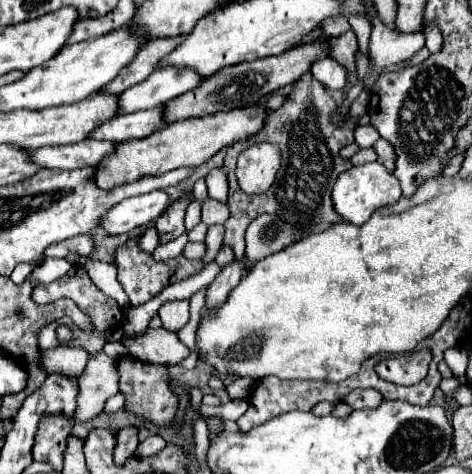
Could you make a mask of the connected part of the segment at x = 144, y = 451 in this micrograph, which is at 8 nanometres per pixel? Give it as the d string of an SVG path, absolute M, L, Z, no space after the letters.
M148 436L144 442L140 442L136 456L154 456L156 452L160 452L166 446L166 440L162 436Z

